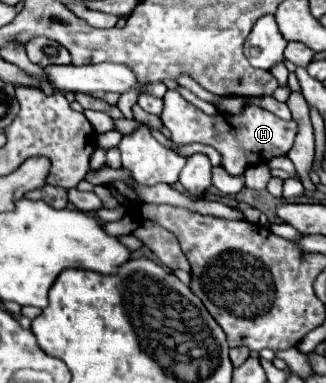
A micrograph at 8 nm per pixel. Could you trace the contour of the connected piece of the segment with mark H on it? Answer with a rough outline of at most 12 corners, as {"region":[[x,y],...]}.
{"region":[[176,90],[162,122],[176,144],[202,142],[226,172],[286,154],[298,122],[246,106],[204,114]]}

